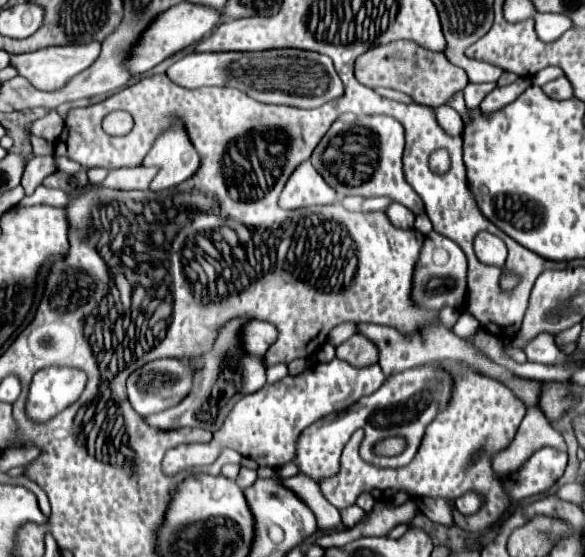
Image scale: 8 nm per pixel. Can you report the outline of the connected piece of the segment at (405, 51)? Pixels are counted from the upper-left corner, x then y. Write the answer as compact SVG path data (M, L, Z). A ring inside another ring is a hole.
M399 40L399 42L391 42L387 46L377 46L377 48L367 50L365 54L361 54L355 62L355 78L369 88L399 90L399 92L411 96L413 102L425 104L431 108L447 104L447 100L455 92L463 90L469 84L467 74L459 66L453 66L445 58L445 54L427 52L425 48L419 48L409 40Z

